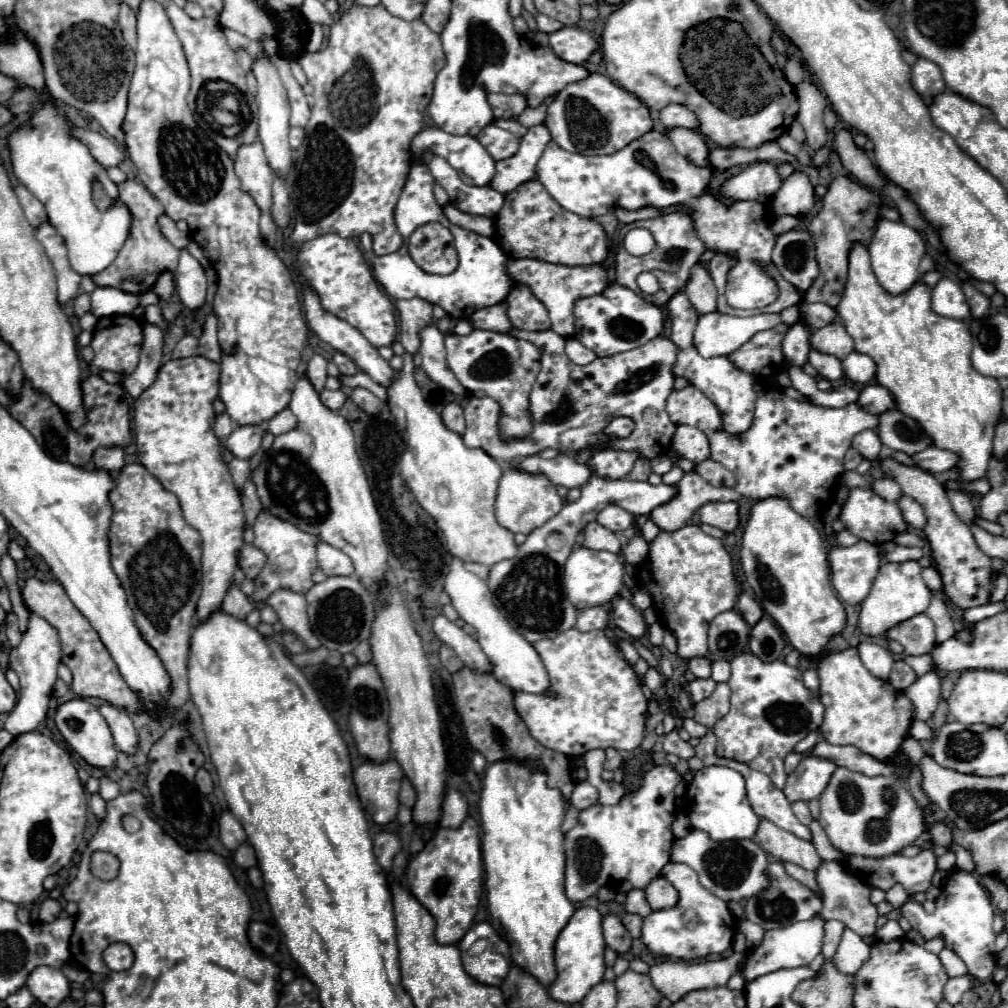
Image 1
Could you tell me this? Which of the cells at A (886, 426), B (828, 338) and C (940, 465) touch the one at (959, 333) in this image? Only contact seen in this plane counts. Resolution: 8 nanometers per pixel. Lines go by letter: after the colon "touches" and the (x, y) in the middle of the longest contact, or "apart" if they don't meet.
A: touches (918, 423)
B: touches (847, 332)
C: touches (951, 450)

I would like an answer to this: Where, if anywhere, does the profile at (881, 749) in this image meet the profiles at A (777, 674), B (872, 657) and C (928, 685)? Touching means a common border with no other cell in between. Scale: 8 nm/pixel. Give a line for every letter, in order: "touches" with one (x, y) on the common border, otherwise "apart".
A: touches (824, 711)
B: touches (866, 667)
C: touches (910, 703)

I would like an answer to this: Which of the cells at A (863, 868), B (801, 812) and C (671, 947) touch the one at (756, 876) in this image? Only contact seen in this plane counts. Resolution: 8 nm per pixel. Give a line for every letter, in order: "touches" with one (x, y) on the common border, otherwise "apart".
A: apart
B: apart
C: touches (699, 881)

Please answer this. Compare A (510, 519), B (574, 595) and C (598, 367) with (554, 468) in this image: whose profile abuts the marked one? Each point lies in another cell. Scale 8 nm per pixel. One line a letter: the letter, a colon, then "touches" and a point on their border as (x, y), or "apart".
A: touches (535, 472)
B: apart
C: touches (526, 456)

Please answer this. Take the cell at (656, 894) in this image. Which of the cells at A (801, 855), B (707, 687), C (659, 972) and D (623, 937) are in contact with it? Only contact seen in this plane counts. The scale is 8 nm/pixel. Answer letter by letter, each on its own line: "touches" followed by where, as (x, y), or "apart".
A: apart
B: apart
C: apart
D: apart

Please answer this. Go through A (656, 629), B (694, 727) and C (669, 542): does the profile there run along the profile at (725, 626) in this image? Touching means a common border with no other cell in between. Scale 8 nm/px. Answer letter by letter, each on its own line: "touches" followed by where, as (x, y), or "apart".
A: apart
B: apart
C: touches (708, 626)

